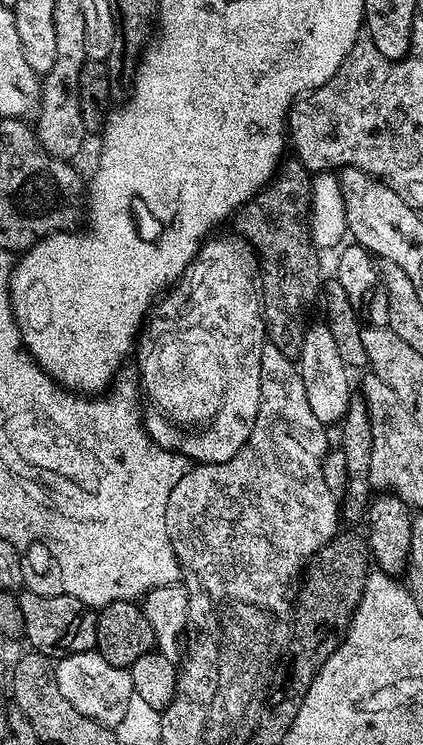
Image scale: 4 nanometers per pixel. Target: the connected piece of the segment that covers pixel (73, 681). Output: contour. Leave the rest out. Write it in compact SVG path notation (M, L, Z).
M95 650L59 657L54 667L58 690L62 690L66 702L70 702L70 706L74 706L78 714L86 714L86 718L94 718L94 722L105 724L111 729L115 729L116 724L122 722L133 693L129 669L110 666L110 662L106 662L106 658L102 658Z

